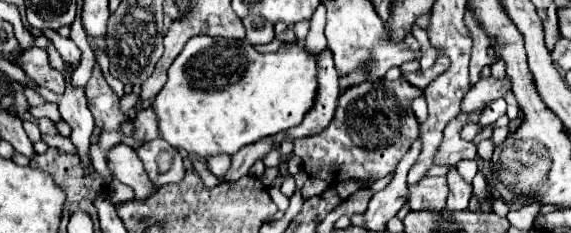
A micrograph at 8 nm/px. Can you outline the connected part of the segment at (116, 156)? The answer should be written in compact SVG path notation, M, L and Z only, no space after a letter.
M120 143L120 145L112 147L106 153L106 165L114 179L118 179L120 183L124 183L136 191L136 199L146 199L156 193L156 191L152 191L152 187L148 187L148 179L146 179L148 175L144 171L140 157L128 145Z

